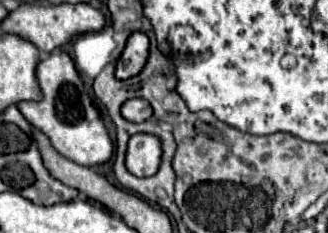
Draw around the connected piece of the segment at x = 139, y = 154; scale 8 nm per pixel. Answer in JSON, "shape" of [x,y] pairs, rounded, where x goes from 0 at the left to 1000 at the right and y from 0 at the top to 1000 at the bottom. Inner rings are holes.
{"shape":[[[402,579],[384,639],[384,725],[415,760],[457,760],[482,734],[494,674],[488,597],[470,579]]]}

